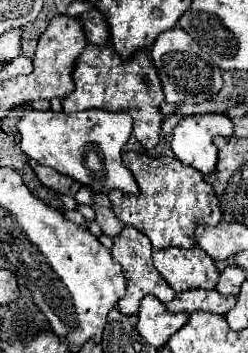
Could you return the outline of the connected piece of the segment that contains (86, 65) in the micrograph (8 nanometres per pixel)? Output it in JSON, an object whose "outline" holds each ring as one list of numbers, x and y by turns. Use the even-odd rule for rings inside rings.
{"outline":[[87,45,81,53,75,71,73,71,75,91,63,99,63,111,75,113,83,109,107,109,107,111,125,111,133,117,133,135,145,149,153,149,161,139,161,123,165,115,159,105,165,101,165,93,159,81,159,75,145,53,135,53,133,57,123,59,111,45]]}

